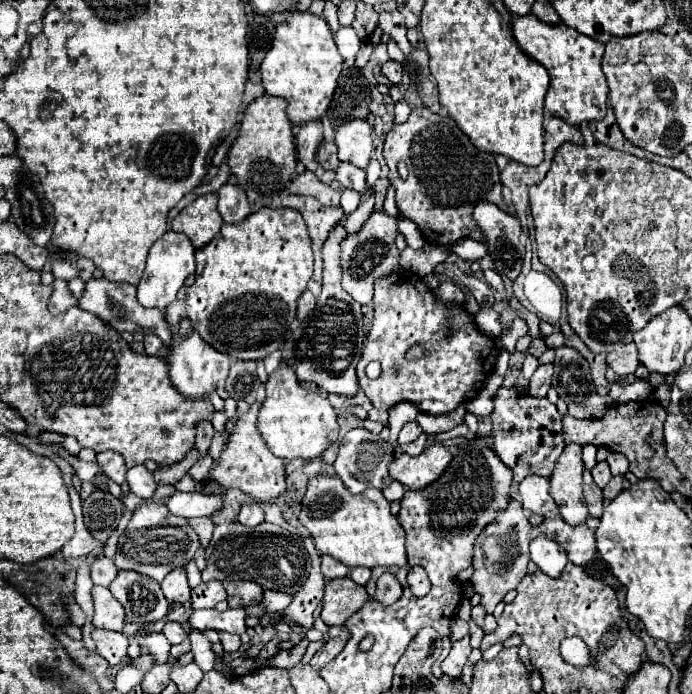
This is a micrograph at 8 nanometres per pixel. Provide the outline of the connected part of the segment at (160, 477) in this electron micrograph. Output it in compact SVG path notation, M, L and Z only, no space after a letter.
M193 448L181 462L171 464L169 468L157 468L157 470L153 472L155 482L157 482L157 484L171 484L171 486L175 486L175 484L187 474L187 470L195 464L197 458L199 458L199 452Z

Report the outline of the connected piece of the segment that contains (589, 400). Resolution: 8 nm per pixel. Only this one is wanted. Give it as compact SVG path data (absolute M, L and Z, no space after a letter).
M573 348L555 350L553 386L561 400L567 402L573 418L601 418L613 404L611 396L597 396L587 360Z

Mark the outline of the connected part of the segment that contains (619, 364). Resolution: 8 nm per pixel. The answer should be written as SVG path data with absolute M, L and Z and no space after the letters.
M631 342L631 344L625 344L623 348L607 354L607 364L609 364L609 368L611 368L617 376L621 376L621 378L631 376L631 374L637 370L637 366L639 366L635 344L633 344L633 342Z

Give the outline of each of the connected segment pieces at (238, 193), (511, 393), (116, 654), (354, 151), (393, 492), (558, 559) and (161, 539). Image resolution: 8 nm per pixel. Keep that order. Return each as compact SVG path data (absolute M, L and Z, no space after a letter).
M225 184L225 186L221 186L217 196L219 196L219 214L225 222L237 224L251 214L251 206L247 202L247 196L239 186Z
M501 388L495 398L495 410L491 412L491 438L495 454L513 472L513 484L521 484L529 474L549 478L555 460L565 446L561 436L561 414L555 404L547 398L535 398L511 388Z
M93 630L93 640L97 640L97 652L109 660L109 666L117 666L127 656L127 638L121 632Z
M351 120L339 126L335 144L339 148L339 160L351 162L357 168L367 168L373 156L373 130L367 120Z
M393 480L391 486L383 490L383 494L385 494L385 498L387 498L389 502L401 502L401 498L403 498L403 494L405 494L405 488L403 488L403 484L399 484L397 480Z
M539 536L531 542L531 560L551 578L559 578L565 564L567 564L567 552L553 540Z
M149 502L135 510L125 532L119 536L115 564L119 570L135 570L161 582L175 568L185 568L199 548L199 536L193 532L187 518L171 514L165 504Z

